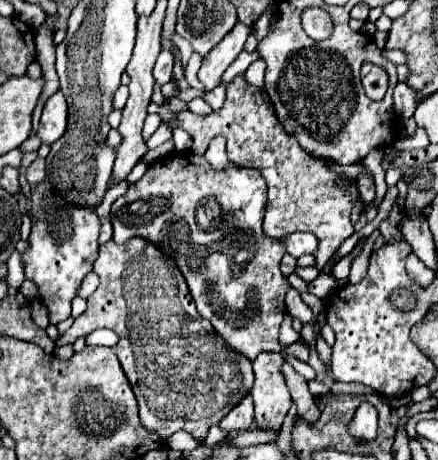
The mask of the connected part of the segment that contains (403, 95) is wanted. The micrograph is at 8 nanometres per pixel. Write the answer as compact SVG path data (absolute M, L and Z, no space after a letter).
M398 81L398 85L394 87L394 109L398 115L402 115L404 119L412 117L416 111L416 99L418 99L418 91L410 89L404 81Z

